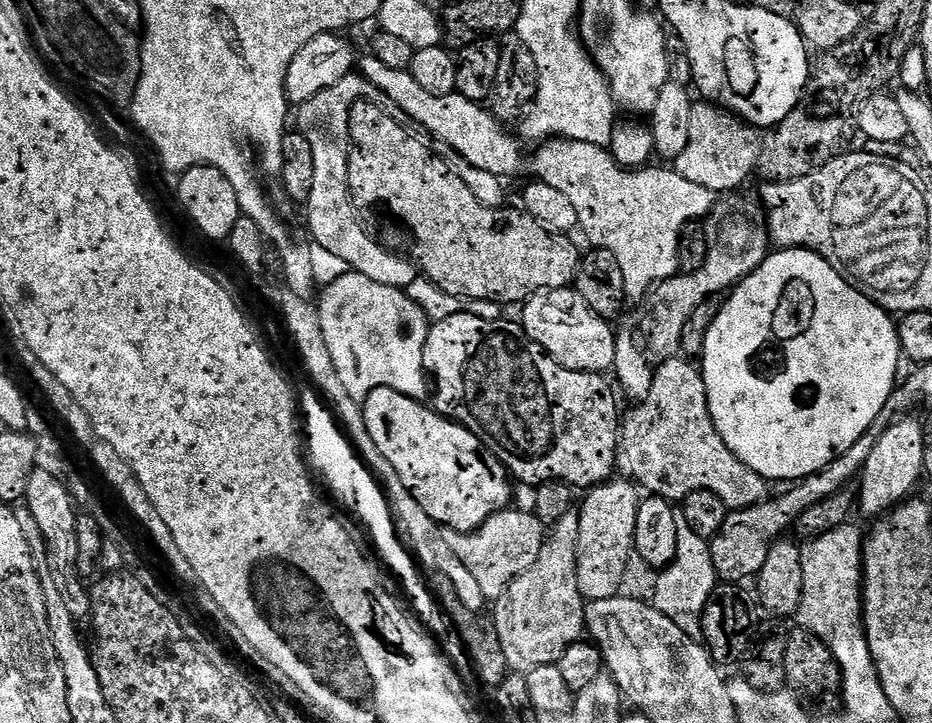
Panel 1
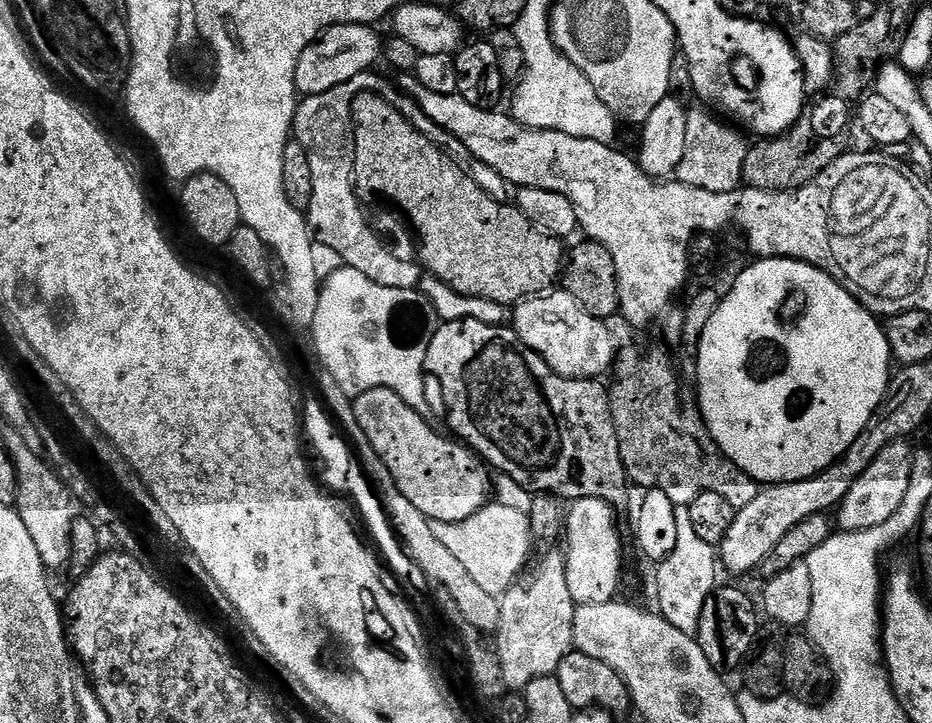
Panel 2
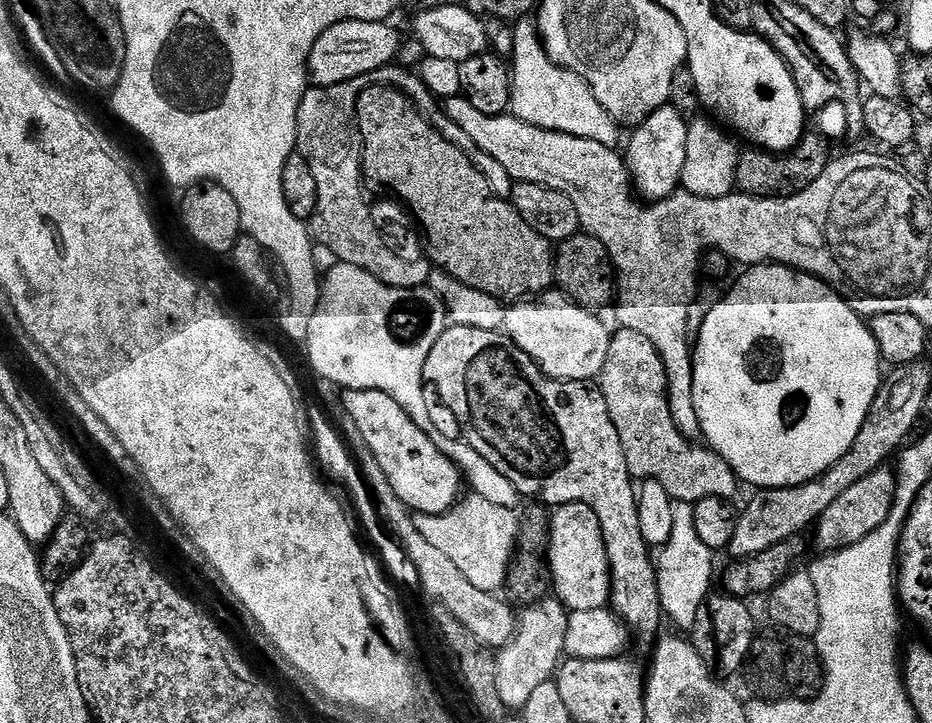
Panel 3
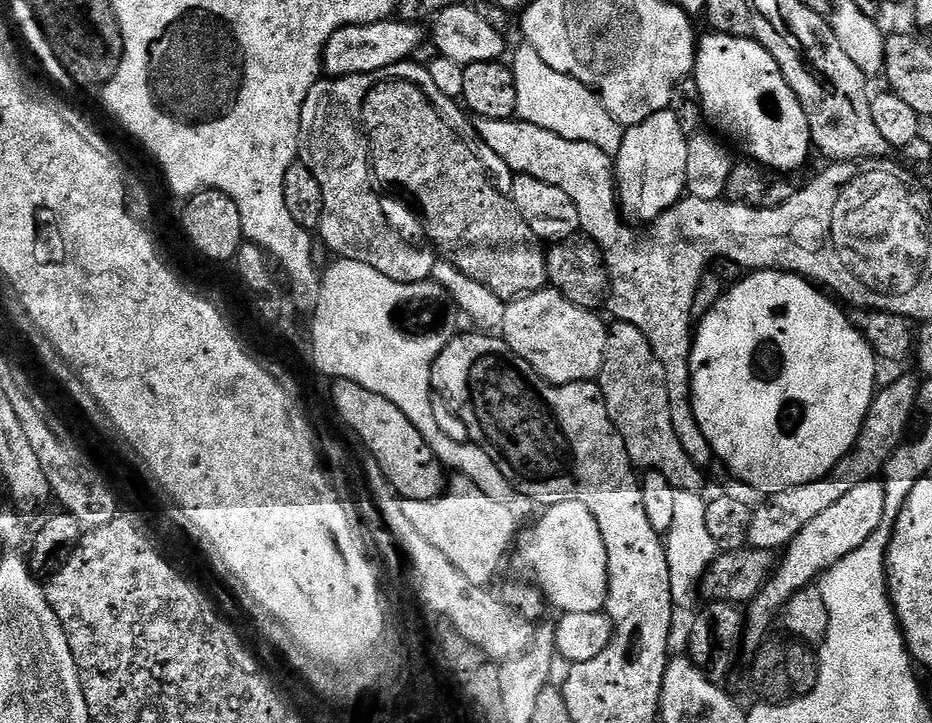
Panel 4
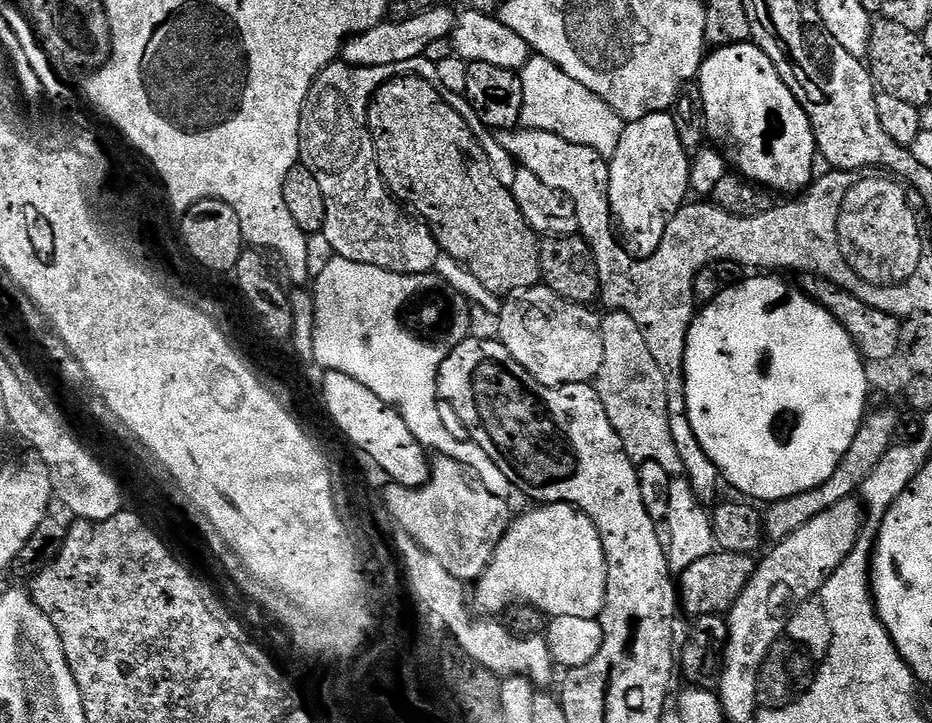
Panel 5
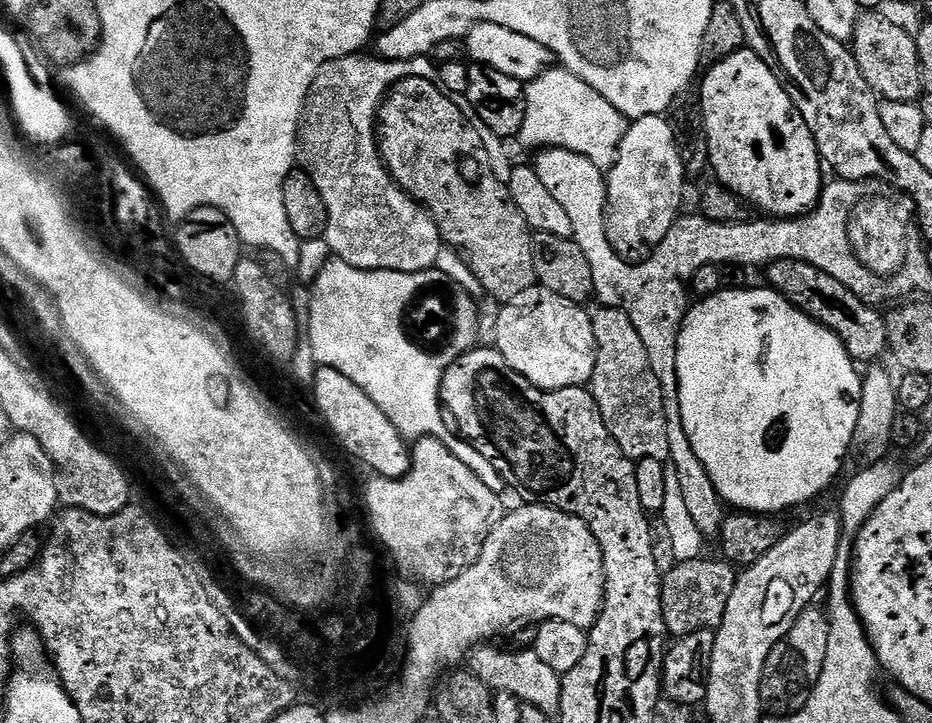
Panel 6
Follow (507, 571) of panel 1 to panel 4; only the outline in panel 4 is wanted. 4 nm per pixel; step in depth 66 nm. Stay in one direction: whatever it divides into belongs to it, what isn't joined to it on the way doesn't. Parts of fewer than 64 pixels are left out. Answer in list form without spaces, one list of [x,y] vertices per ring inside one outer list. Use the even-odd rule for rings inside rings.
[[[456,474],[447,481],[444,491],[435,500],[413,503],[410,516],[422,538],[446,554],[446,558],[470,578],[474,586],[483,588],[491,585],[492,575],[499,570],[504,554],[507,550],[509,553],[518,535],[516,520],[508,506],[503,500],[482,494],[470,478]]]

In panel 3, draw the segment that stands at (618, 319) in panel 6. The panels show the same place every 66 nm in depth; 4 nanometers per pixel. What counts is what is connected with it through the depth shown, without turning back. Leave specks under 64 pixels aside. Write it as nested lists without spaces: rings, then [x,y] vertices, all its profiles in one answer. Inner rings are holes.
[[[620,328],[611,333],[612,341],[606,354],[606,363],[602,366],[598,377],[598,387],[606,398],[606,410],[610,410],[610,418],[614,422],[614,430],[618,430],[618,438],[622,442],[622,450],[626,454],[626,466],[633,481],[643,482],[657,480],[662,482],[662,490],[670,494],[673,501],[681,504],[696,504],[707,496],[723,496],[732,498],[738,485],[735,470],[729,468],[726,461],[721,460],[711,448],[697,446],[674,426],[674,418],[668,405],[668,375],[664,369],[658,350],[654,350],[654,342],[638,330]]]

